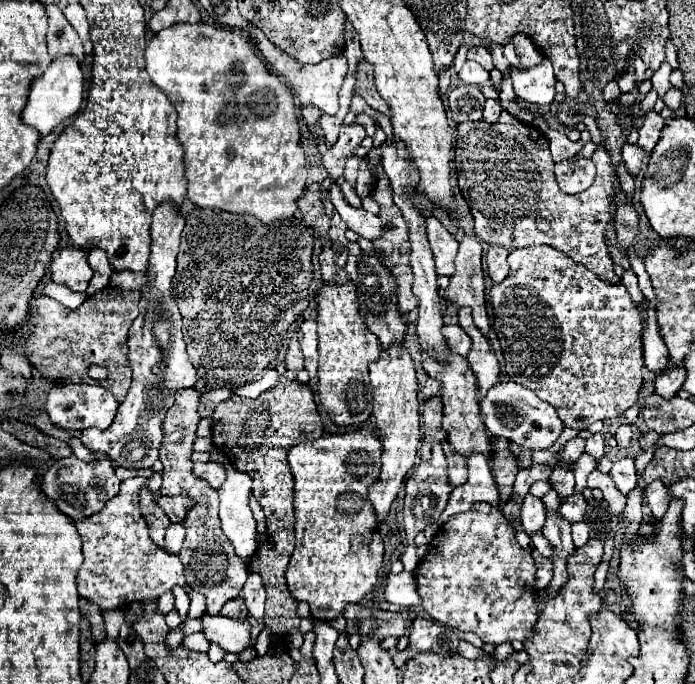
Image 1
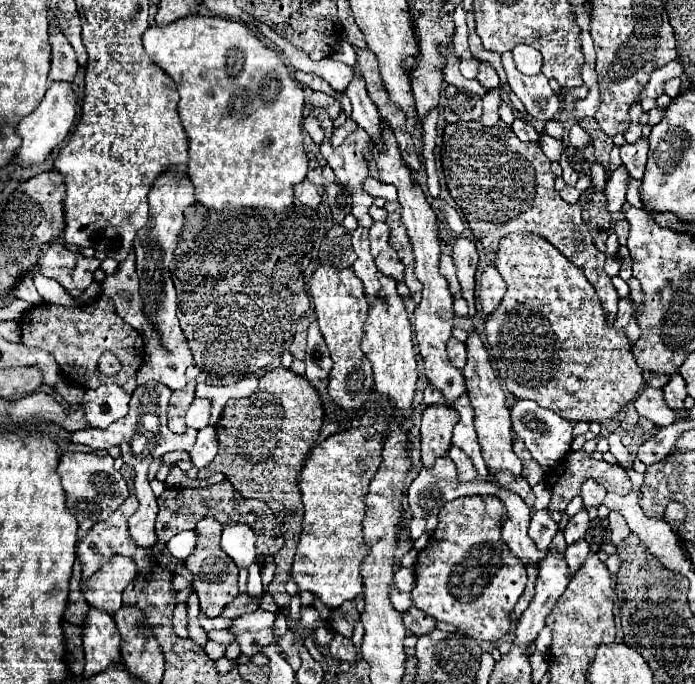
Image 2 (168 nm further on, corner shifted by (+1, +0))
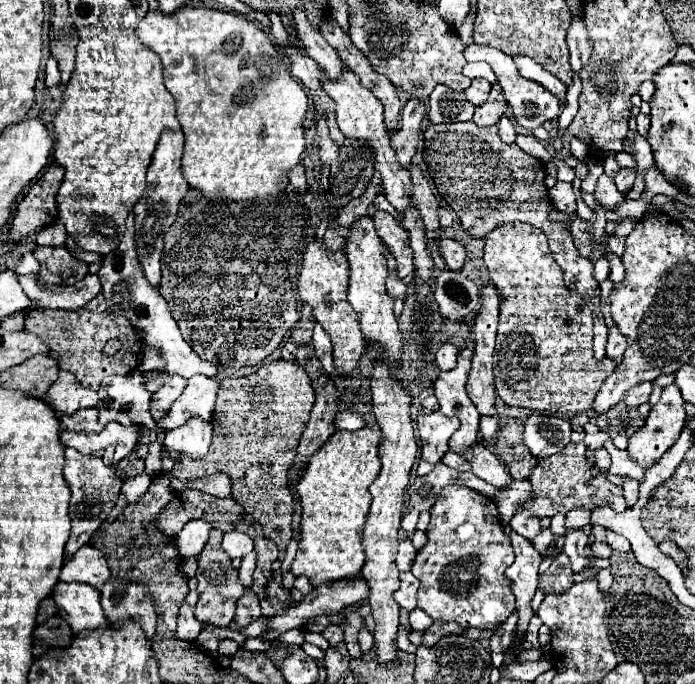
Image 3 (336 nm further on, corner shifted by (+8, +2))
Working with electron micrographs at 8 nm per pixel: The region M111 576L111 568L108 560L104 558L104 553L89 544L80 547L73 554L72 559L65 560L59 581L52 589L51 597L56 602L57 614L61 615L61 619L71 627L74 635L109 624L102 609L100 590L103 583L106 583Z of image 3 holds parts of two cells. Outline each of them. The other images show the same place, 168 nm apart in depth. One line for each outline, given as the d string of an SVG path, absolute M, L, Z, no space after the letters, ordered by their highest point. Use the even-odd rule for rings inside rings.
M87 544L80 547L72 559L65 560L59 580L65 583L87 583L96 590L101 590L103 583L111 576L111 568L104 553Z
M59 580L51 597L56 602L57 614L71 627L74 635L109 624L102 609L100 590L92 585Z

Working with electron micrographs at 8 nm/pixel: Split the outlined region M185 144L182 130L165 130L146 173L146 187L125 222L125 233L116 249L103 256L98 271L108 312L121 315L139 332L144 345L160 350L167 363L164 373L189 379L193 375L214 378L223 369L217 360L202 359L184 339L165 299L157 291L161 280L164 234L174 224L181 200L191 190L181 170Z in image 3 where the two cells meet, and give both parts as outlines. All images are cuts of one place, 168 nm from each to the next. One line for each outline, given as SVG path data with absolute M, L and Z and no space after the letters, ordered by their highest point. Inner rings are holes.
M165 130L154 150L152 160L146 173L146 187L138 203L134 205L135 243L139 261L142 264L146 280L159 288L161 280L161 253L164 234L174 224L181 200L191 190L181 170L181 160L185 144L182 130Z
M129 212L125 222L125 233L116 249L102 258L101 269L98 271L101 292L104 295L108 312L114 316L121 315L132 323L139 332L139 337L144 345L149 345L160 350L167 363L164 373L178 375L189 379L193 375L205 375L205 378L214 378L223 369L217 360L202 359L188 341L184 339L178 324L172 318L170 309L165 299L152 286L144 275L142 264L139 261L138 250L135 243L135 215Z

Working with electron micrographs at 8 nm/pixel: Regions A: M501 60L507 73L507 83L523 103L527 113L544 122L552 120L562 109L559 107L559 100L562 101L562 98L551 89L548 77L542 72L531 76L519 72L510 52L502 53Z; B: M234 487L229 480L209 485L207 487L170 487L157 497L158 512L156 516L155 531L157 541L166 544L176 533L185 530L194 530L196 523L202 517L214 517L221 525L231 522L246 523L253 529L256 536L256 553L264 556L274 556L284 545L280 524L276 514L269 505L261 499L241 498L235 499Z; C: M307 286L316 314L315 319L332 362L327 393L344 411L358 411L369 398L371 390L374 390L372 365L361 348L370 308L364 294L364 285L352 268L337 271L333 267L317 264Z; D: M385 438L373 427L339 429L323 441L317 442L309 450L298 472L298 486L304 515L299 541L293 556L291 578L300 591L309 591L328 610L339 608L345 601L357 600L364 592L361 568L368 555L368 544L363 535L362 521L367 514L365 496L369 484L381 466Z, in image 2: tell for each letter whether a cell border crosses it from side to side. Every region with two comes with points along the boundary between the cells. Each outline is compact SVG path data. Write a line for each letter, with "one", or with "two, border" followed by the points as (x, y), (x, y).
A: one
B: one
C: one
D: one

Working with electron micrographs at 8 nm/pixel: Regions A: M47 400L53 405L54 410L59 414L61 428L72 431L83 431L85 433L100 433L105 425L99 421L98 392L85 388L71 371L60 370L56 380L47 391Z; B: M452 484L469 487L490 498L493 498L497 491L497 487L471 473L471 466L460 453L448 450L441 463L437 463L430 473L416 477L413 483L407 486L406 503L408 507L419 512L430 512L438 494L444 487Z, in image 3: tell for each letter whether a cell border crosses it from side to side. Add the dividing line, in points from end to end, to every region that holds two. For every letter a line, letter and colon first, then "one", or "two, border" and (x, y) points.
A: two, border (96, 407), (79, 408), (72, 414), (60, 416)
B: two, border (441, 462), (457, 470), (470, 472)

